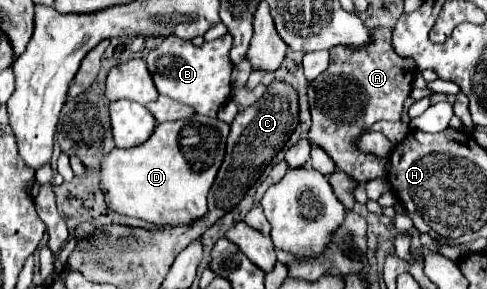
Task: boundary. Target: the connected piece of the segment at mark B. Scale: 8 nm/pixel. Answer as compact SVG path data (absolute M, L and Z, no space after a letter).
M229 34L213 42L203 42L201 46L195 46L189 40L181 40L177 36L167 36L155 50L147 54L145 62L159 94L191 106L197 114L213 118L217 116L219 108L227 102L231 92L233 62L229 58L229 50Z

